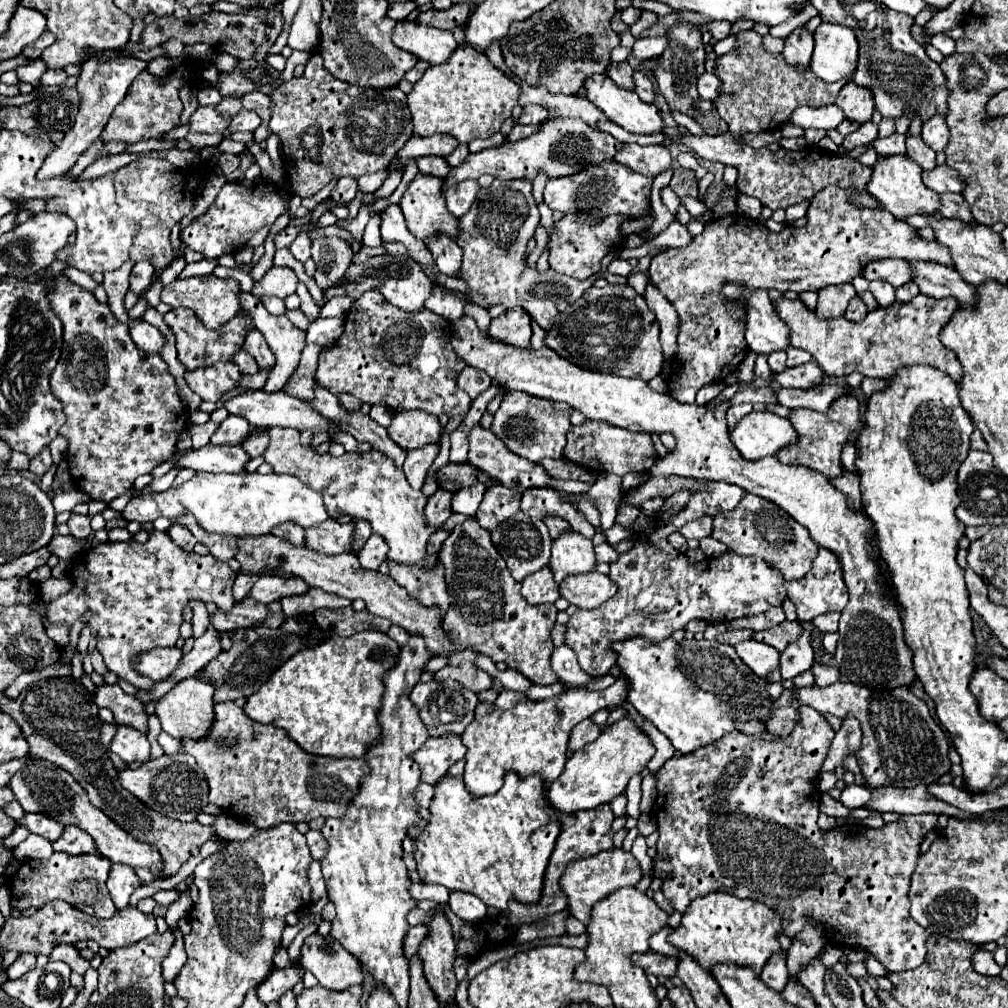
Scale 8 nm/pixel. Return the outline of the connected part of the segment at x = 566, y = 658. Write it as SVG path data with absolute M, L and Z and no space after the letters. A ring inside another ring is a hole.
M558 646L552 654L552 668L556 670L556 674L560 676L562 682L570 684L572 688L580 688L586 686L594 680L594 676L586 674L576 660L576 654L570 646Z

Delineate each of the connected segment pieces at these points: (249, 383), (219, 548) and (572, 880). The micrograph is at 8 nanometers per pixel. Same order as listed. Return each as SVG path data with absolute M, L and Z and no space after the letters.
M257 372L253 375L242 375L240 378L239 387L248 388L251 390L262 389L268 378L268 372Z
M184 514L176 522L182 524L182 526L186 526L198 538L198 542L202 542L210 550L210 554L214 558L218 558L222 562L228 562L228 560L232 560L236 556L236 540L234 538L224 538L220 534L208 534L208 532L204 532L196 524L196 520L192 518L192 514Z
M622 848L606 850L606 852L600 852L596 856L572 862L560 878L560 886L564 888L564 894L568 896L568 906L570 906L572 916L578 918L580 922L588 924L596 902L608 898L610 894L614 894L616 890L620 890L624 886L636 886L640 882L642 872L638 874L638 868L640 868L640 864L632 856L632 852L626 852Z

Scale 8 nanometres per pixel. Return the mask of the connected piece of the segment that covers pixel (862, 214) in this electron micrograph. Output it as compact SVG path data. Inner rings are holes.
M826 186L816 194L810 202L806 226L790 228L786 226L782 232L768 230L758 220L748 220L740 214L728 214L724 218L710 220L700 236L686 248L678 250L662 250L652 258L650 264L650 280L652 284L674 304L680 316L680 334L678 334L678 354L676 354L676 370L678 374L670 376L668 394L682 404L692 404L696 400L696 392L710 382L722 382L728 374L736 372L738 364L748 354L748 346L744 342L744 298L752 294L752 290L780 290L786 292L794 288L794 292L818 292L824 286L852 282L856 276L862 276L864 266L884 258L902 258L908 262L940 262L952 266L950 250L936 240L924 240L916 228L906 222L896 220L888 210L860 210L848 202L848 190L840 190L840 186ZM740 282L744 294L740 300L730 300L720 294L722 286Z

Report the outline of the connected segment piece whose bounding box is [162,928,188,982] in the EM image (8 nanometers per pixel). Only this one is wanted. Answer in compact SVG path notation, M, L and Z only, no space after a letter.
M174 928L172 934L176 938L176 942L174 942L172 950L168 952L168 956L164 958L164 962L162 962L162 974L164 974L166 982L172 982L180 974L182 966L188 960L186 958L186 950L184 950L184 934L180 932L180 928Z

